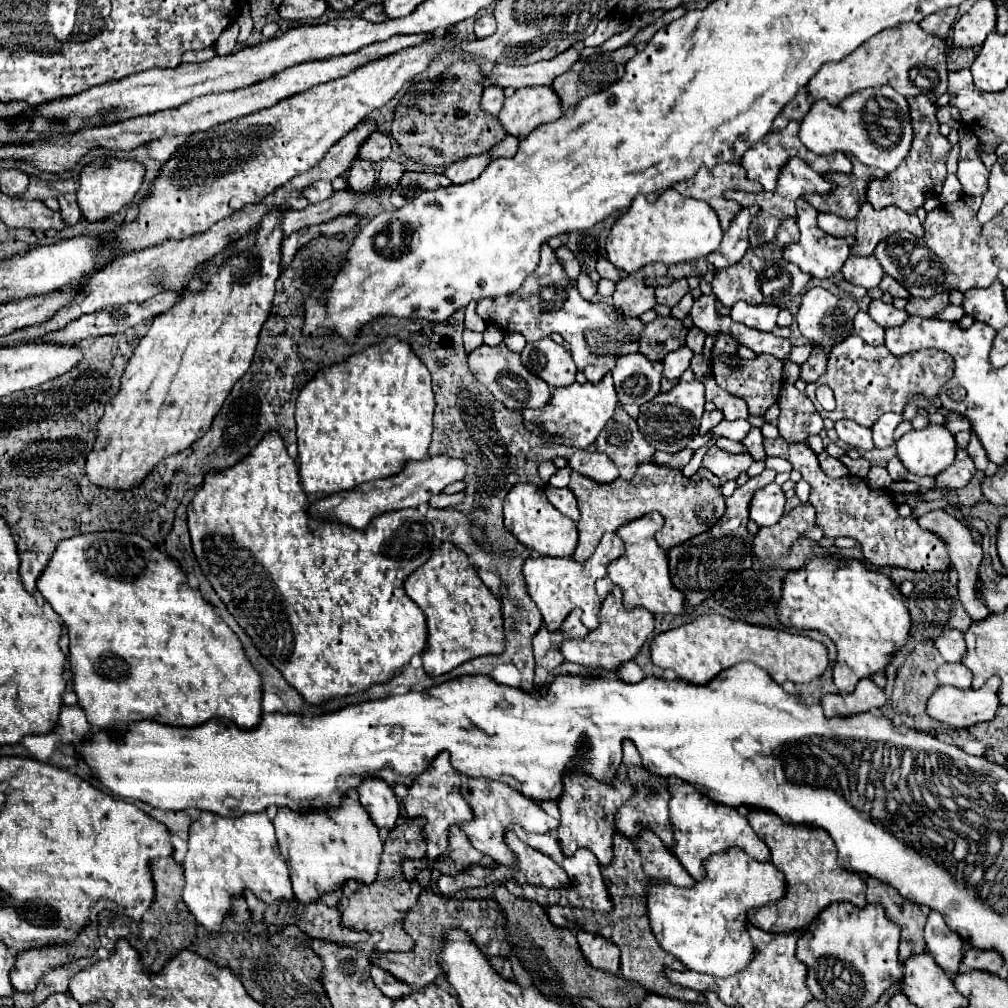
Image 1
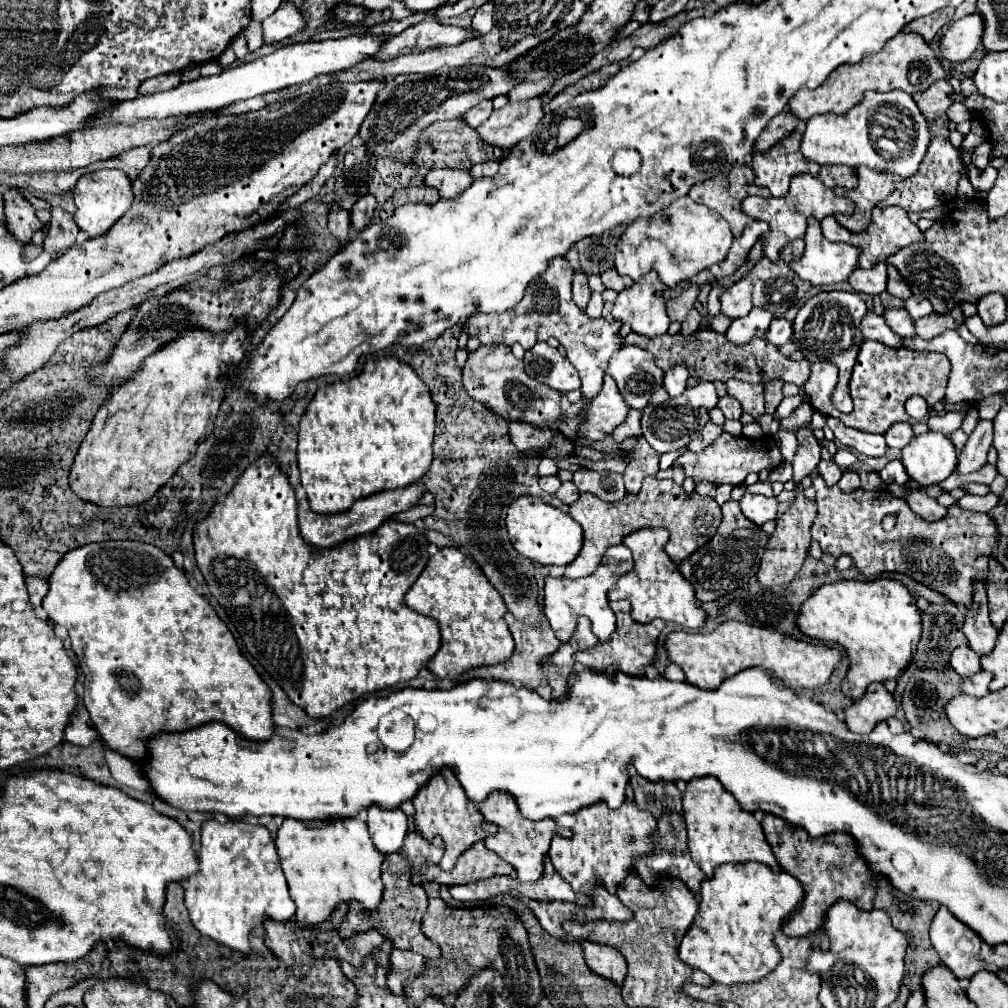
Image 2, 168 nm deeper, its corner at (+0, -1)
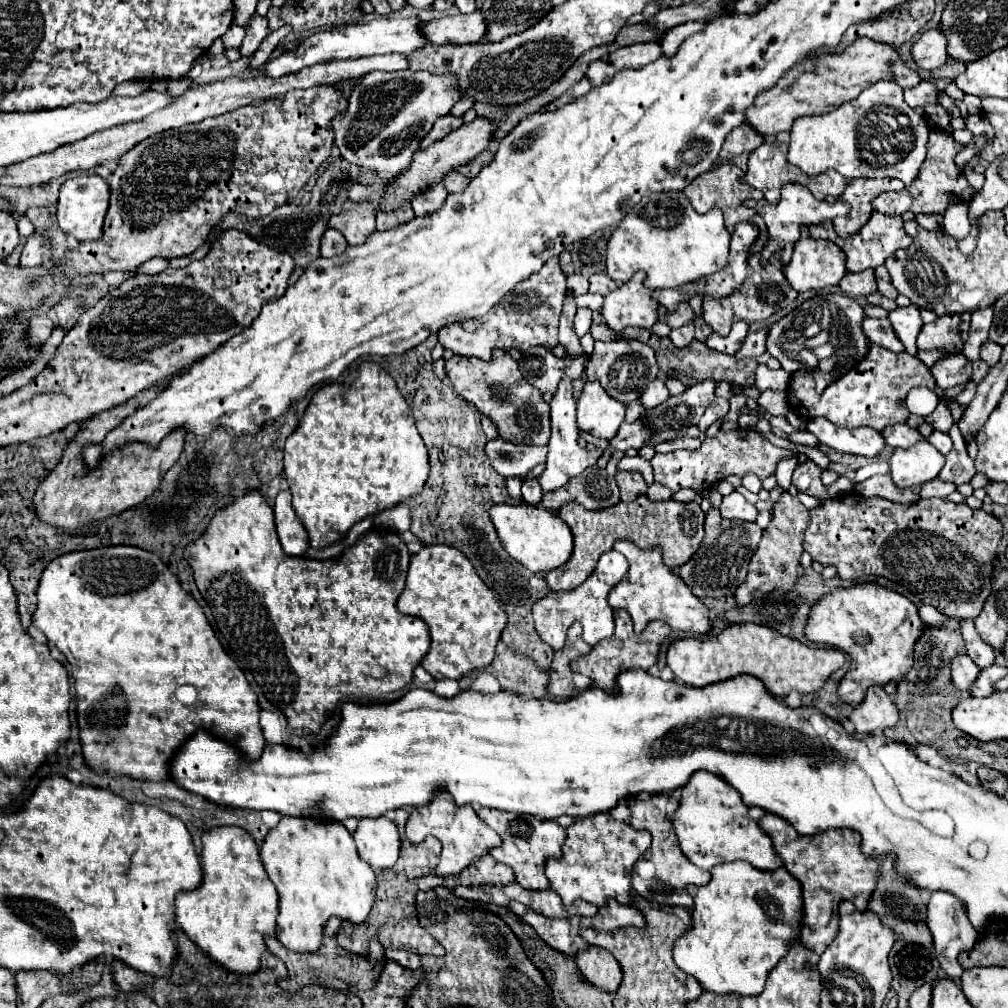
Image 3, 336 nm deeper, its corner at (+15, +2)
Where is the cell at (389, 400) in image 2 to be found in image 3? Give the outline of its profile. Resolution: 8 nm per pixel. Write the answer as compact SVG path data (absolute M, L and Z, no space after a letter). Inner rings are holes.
M363 362L359 374L343 384L317 390L297 430L285 444L285 476L293 494L293 508L309 534L311 548L337 544L353 524L417 496L429 478L427 448L395 380L375 362Z

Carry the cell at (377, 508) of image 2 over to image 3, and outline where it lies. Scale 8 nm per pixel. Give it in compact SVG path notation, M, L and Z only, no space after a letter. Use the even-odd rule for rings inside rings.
M283 490L277 494L275 504L275 526L279 534L279 542L287 556L301 556L307 550L307 532L301 524L301 520L295 516L291 506L291 492Z

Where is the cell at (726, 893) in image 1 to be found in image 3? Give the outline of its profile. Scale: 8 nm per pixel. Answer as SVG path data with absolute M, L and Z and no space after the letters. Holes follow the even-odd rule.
M745 862L719 864L713 870L713 878L705 886L689 886L689 892L695 900L693 908L693 928L681 936L675 944L673 956L675 964L699 980L703 990L727 996L759 996L763 992L769 972L777 962L789 952L791 944L799 940L801 920L803 920L803 894L801 884L785 868L761 872Z

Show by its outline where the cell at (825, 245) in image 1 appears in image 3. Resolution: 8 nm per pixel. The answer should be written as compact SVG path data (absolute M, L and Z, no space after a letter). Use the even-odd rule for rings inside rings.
M801 228L801 238L795 244L795 252L791 262L783 268L789 284L797 290L797 292L807 292L807 290L821 290L825 286L837 286L839 280L847 274L845 268L845 254L841 252L841 248L829 240L815 240L811 238L807 228Z

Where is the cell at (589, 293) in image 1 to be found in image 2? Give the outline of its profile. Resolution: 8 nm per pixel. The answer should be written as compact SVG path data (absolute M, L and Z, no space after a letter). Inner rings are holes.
M592 293L592 295L590 295L590 301L588 301L588 307L586 307L586 313L588 313L590 317L600 317L602 305L604 305L604 301L602 301L600 293Z

